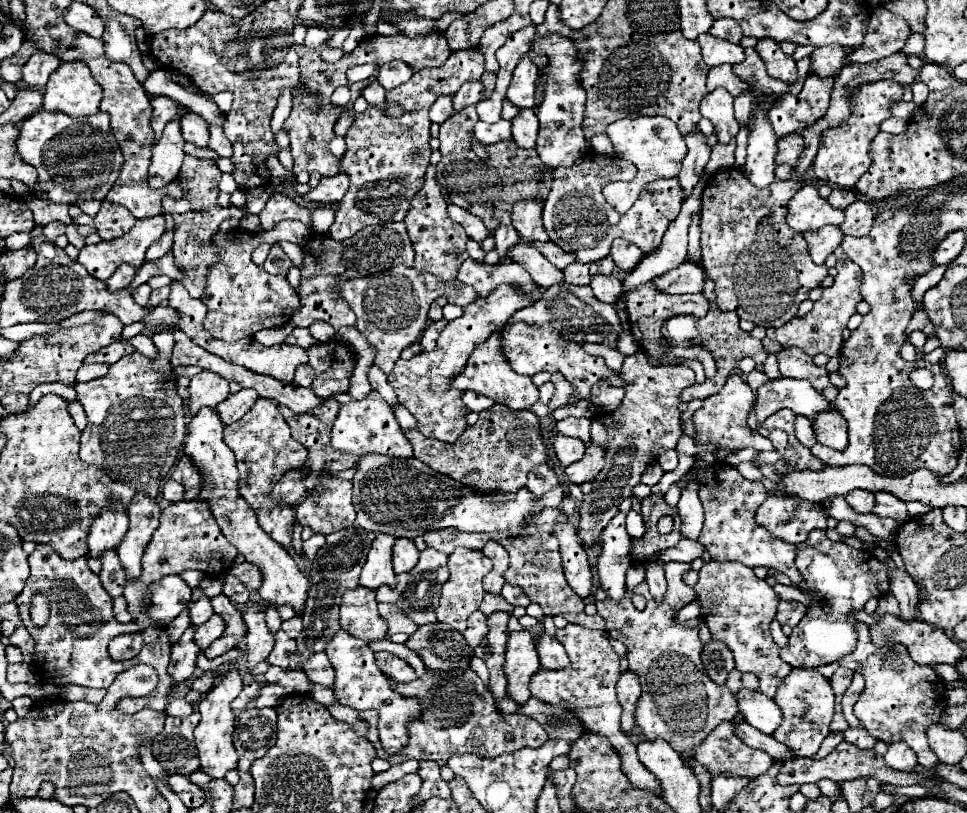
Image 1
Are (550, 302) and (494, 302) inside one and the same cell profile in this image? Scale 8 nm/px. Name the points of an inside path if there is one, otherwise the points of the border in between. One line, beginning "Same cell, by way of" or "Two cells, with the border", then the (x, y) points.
Two cells, with the border (509, 323), (516, 312), (540, 300), (544, 295), (545, 289)

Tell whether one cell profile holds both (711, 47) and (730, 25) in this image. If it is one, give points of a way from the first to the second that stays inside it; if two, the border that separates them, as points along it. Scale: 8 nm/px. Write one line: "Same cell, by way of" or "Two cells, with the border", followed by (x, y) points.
Two cells, with the border (709, 33), (712, 36), (714, 36), (714, 38), (721, 38), (722, 40), (727, 40), (729, 43), (740, 45)

